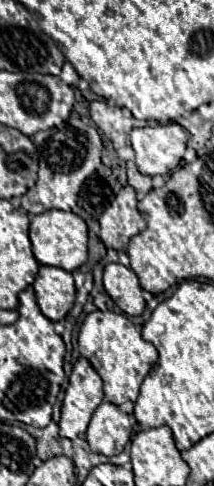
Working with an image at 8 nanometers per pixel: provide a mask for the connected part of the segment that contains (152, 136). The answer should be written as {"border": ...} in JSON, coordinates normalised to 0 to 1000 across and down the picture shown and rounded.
{"border":[[[818,251],[631,263],[612,272],[612,300],[650,354],[687,362],[790,358],[855,329],[874,284],[883,272]]]}

